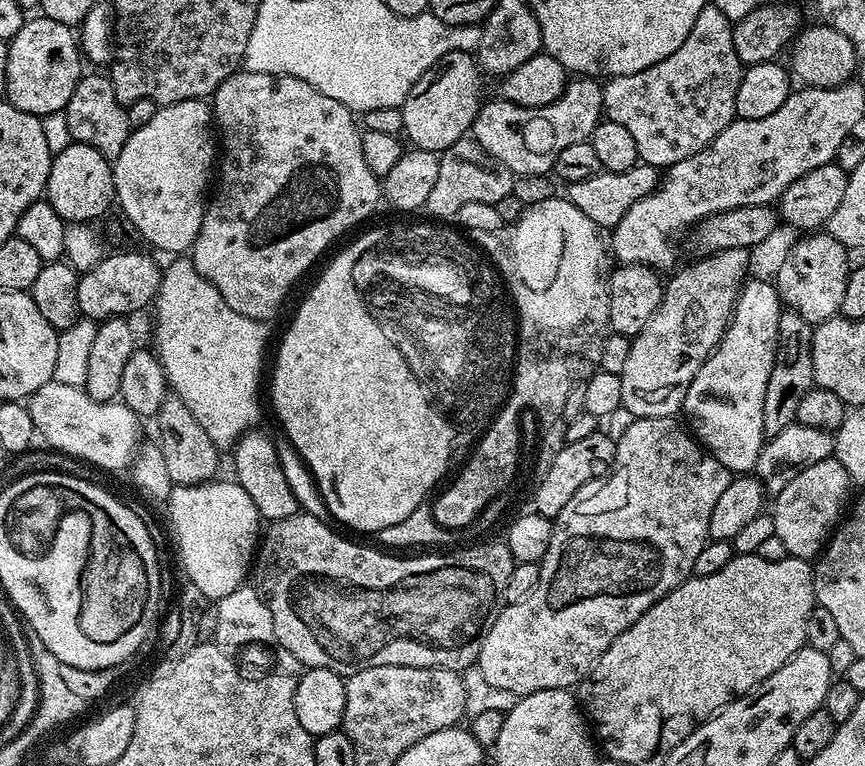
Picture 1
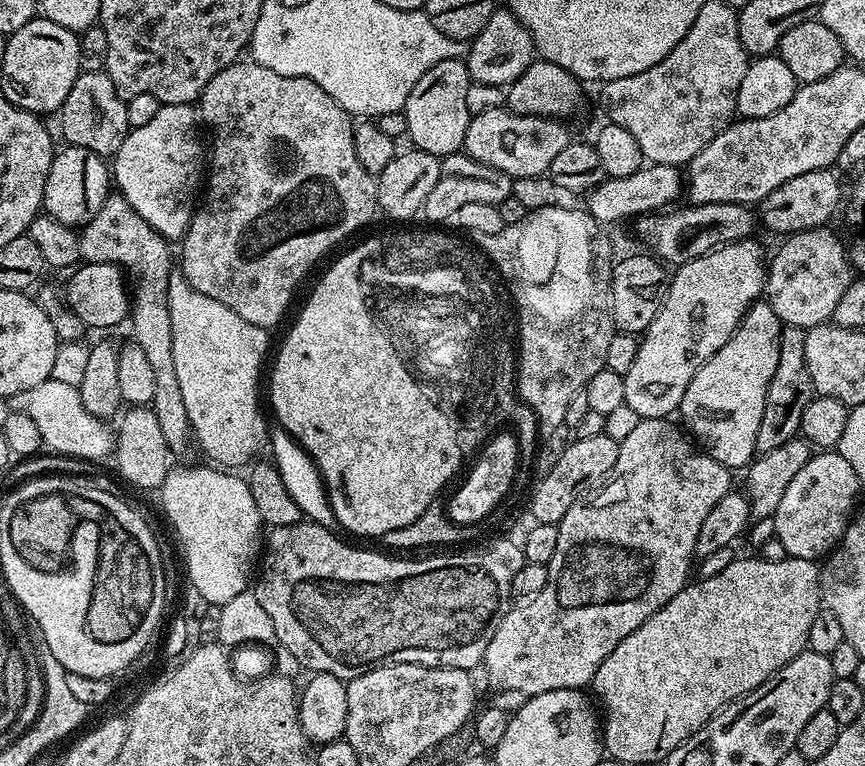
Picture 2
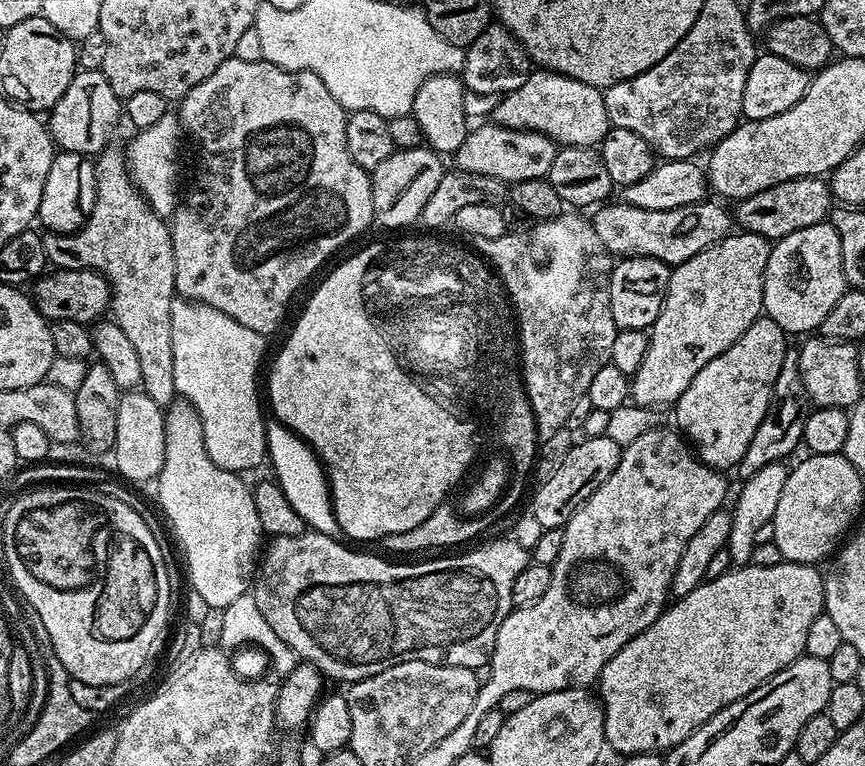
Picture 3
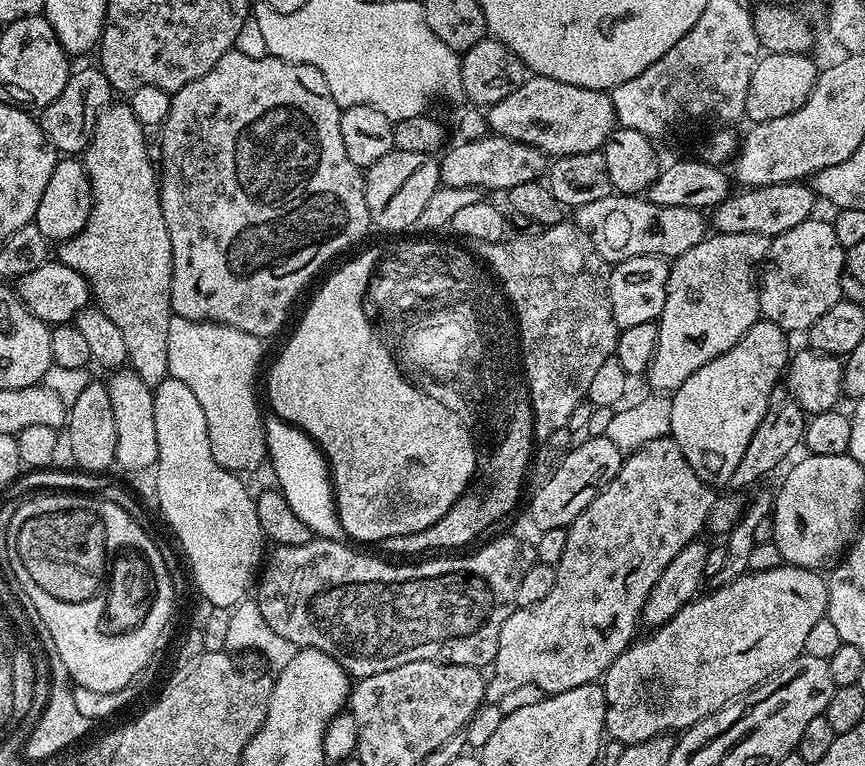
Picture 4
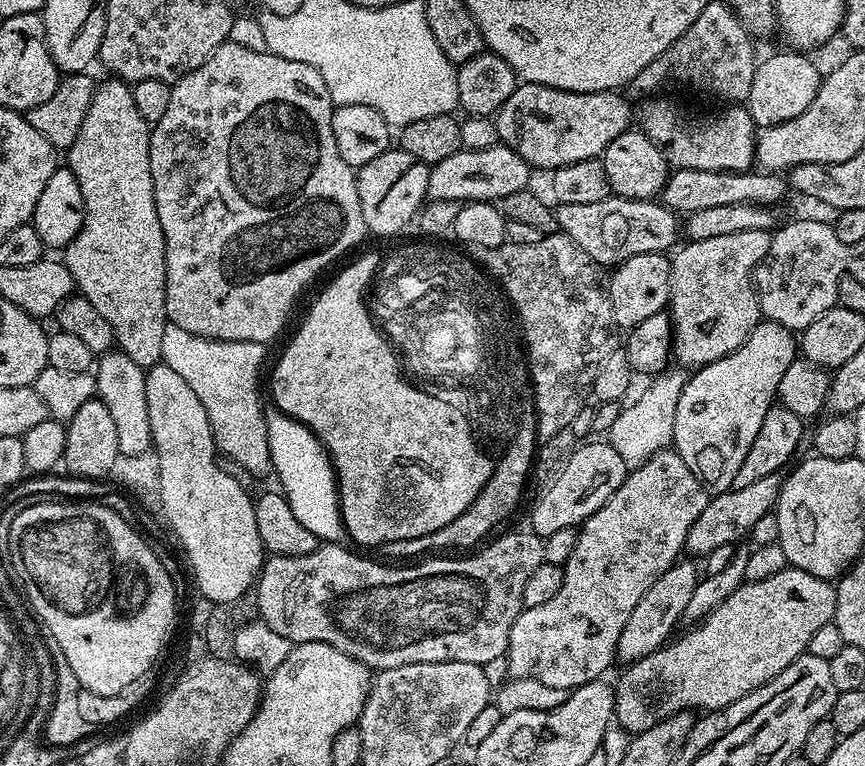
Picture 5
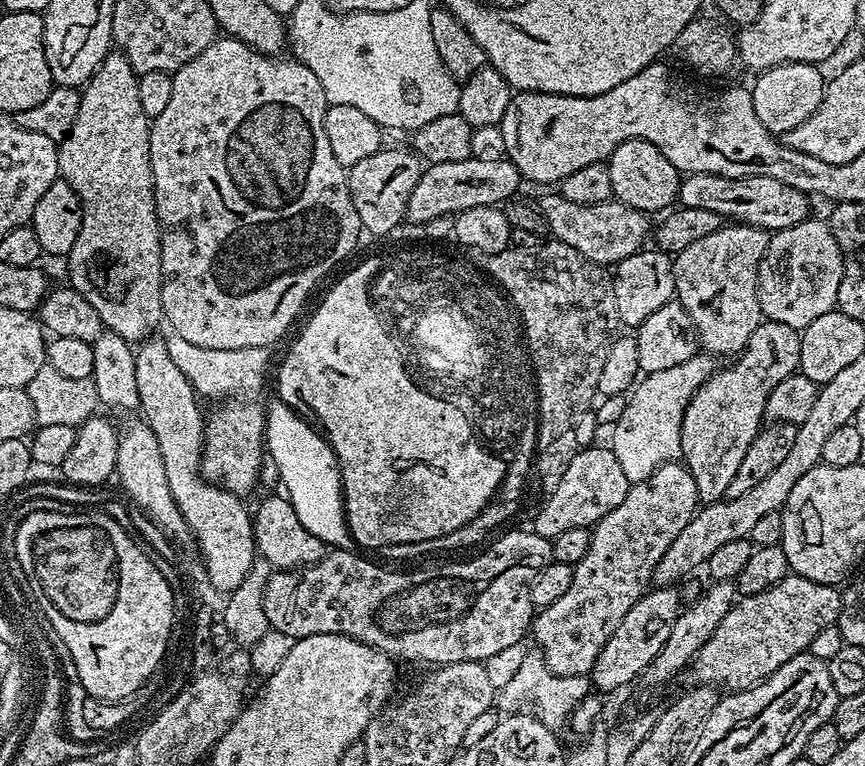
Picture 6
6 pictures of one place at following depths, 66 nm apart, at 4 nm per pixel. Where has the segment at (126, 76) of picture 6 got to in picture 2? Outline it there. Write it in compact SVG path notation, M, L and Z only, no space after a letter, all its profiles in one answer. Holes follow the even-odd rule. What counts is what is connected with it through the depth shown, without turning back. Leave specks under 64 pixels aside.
M119 194L108 195L102 210L98 210L92 221L79 229L80 240L72 232L75 231L62 230L61 225L55 222L48 222L45 228L40 222L34 222L26 234L38 242L49 269L71 269L81 261L90 264L106 262L117 264L130 273L130 325L136 331L134 343L142 346L154 370L154 398L150 407L158 418L169 453L176 458L186 455L194 448L194 433L186 414L186 401L182 399L182 386L178 386L178 370L174 370L174 344L168 309L168 279L174 274L174 252L168 249L171 248L169 241L144 219L138 218L138 210L134 210L134 206Z

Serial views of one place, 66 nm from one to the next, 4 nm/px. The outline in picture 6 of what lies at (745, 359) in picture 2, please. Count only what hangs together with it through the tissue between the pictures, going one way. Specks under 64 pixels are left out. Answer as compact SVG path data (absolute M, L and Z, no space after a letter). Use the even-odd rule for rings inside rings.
M765 319L758 326L758 330L750 334L750 342L732 362L729 368L721 367L712 373L710 379L702 382L702 386L690 398L682 418L680 455L694 478L694 486L698 490L701 505L713 504L727 497L728 487L734 478L734 473L742 463L746 450L750 450L750 442L754 442L754 438L765 423L764 407L766 398L770 398L770 390L774 390L774 386L778 386L782 378L793 376L800 367L800 332L786 326L786 322ZM720 404L724 408L733 408L736 412L720 412Z

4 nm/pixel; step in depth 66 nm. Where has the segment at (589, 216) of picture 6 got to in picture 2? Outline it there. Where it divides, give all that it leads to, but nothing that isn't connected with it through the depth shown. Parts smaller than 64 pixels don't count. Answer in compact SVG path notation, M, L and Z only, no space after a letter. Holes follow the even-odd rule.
M691 203L687 206L688 208L680 207L673 207L665 214L645 214L635 221L637 234L653 248L649 249L668 266L685 264L702 254L721 248L723 244L747 240L753 235L752 227L757 227L758 224L753 209L747 204Z

